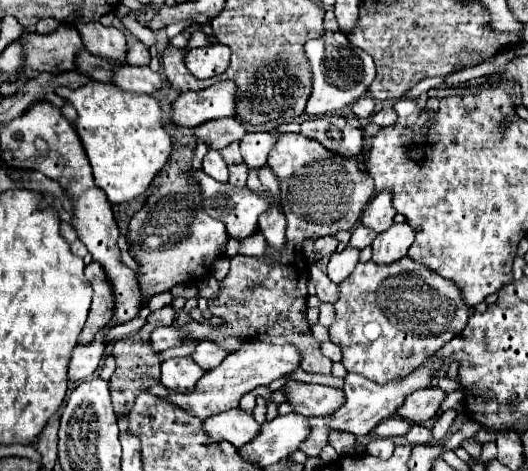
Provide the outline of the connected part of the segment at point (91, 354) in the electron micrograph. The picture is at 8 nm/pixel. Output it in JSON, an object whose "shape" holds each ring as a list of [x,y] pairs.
{"shape":[[[115,318],[109,320],[109,324],[95,334],[93,342],[91,344],[77,344],[75,350],[73,350],[73,358],[71,358],[71,364],[69,364],[69,380],[71,382],[79,382],[79,380],[85,380],[89,378],[91,374],[97,372],[103,356],[105,356],[105,346],[107,346],[107,340],[105,340],[105,330],[107,328],[113,328],[117,326],[119,322]]]}

